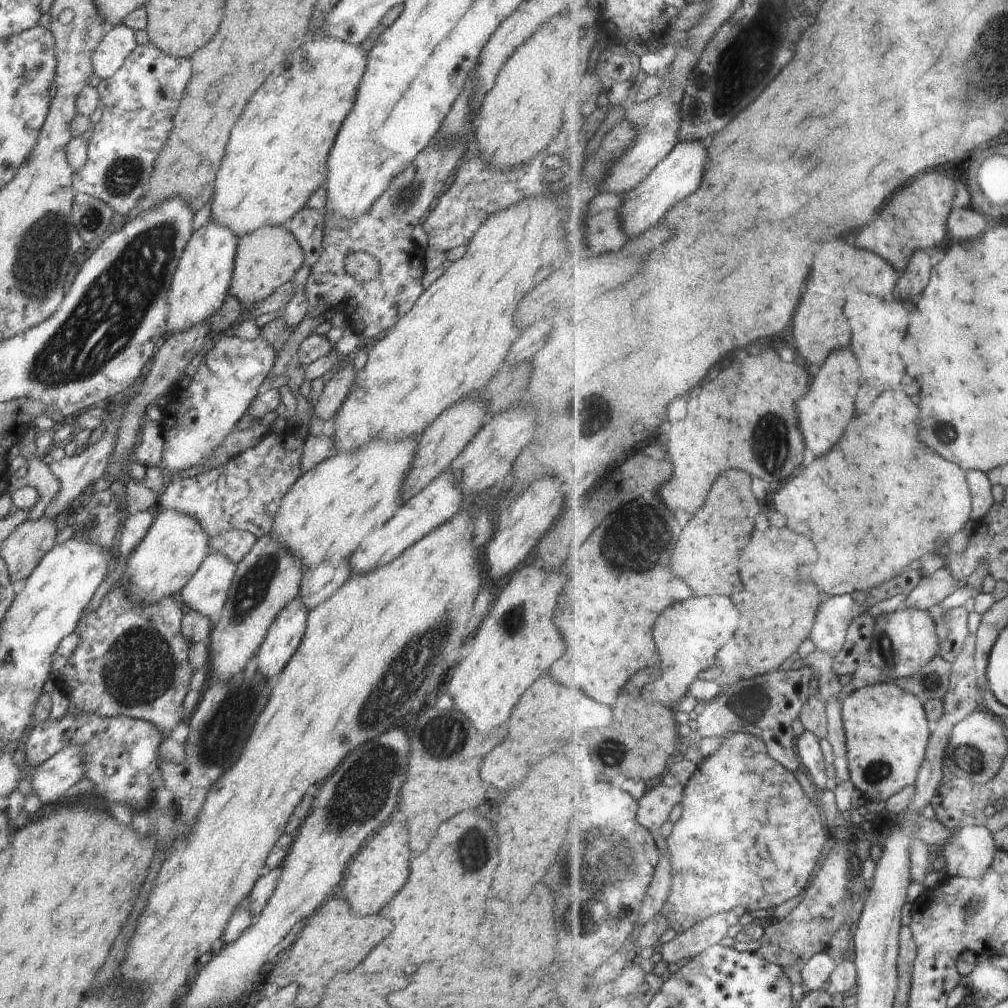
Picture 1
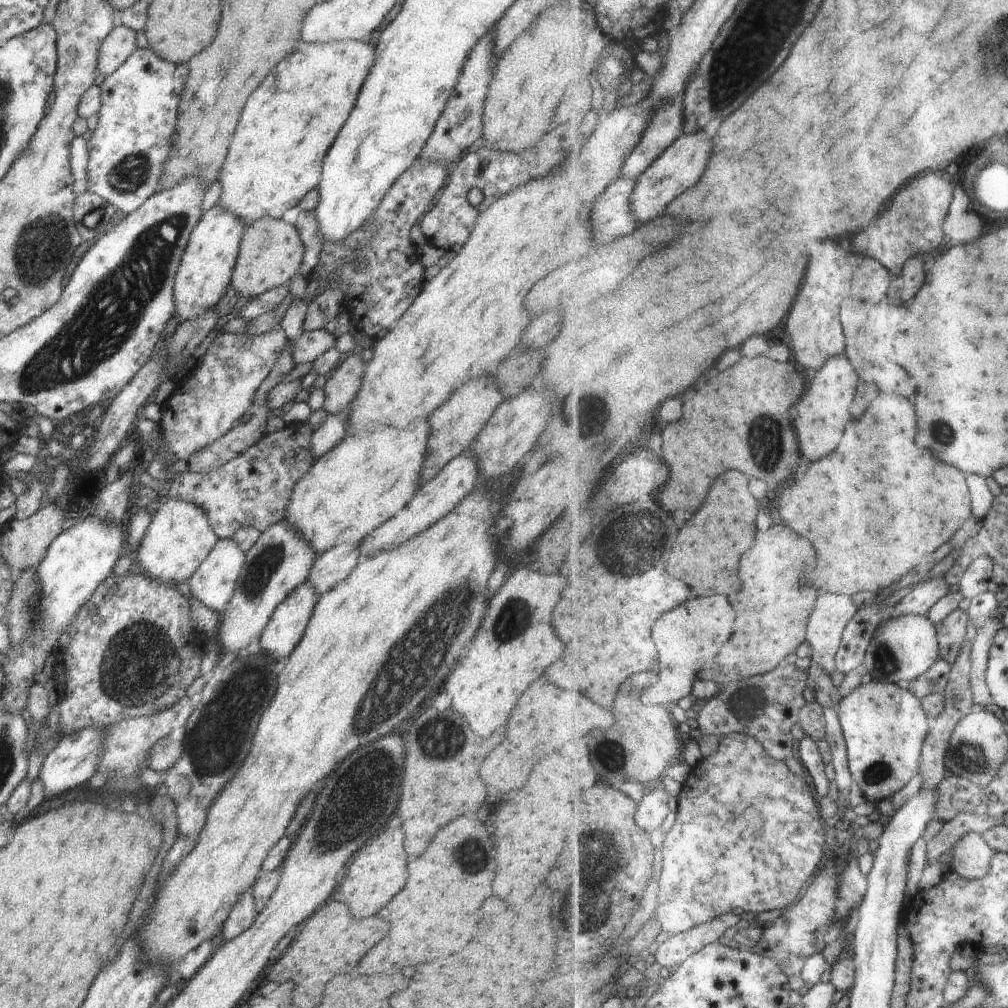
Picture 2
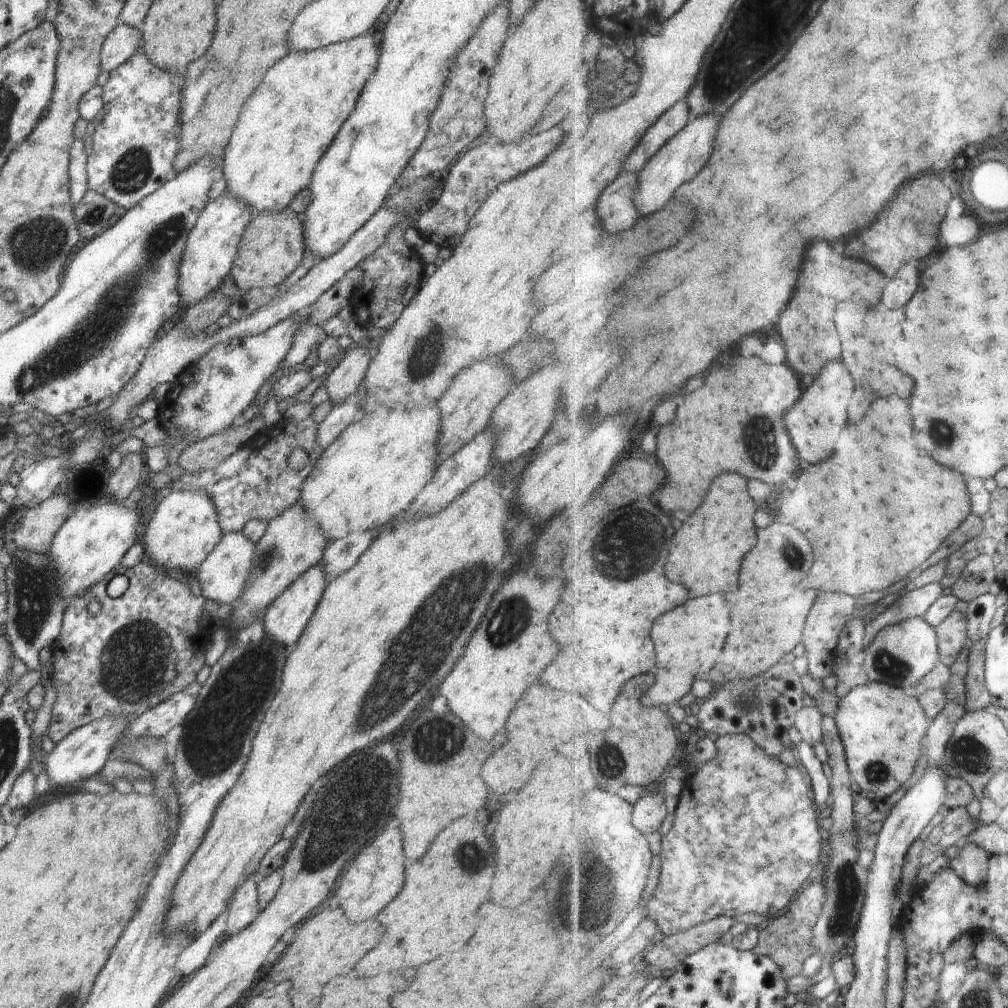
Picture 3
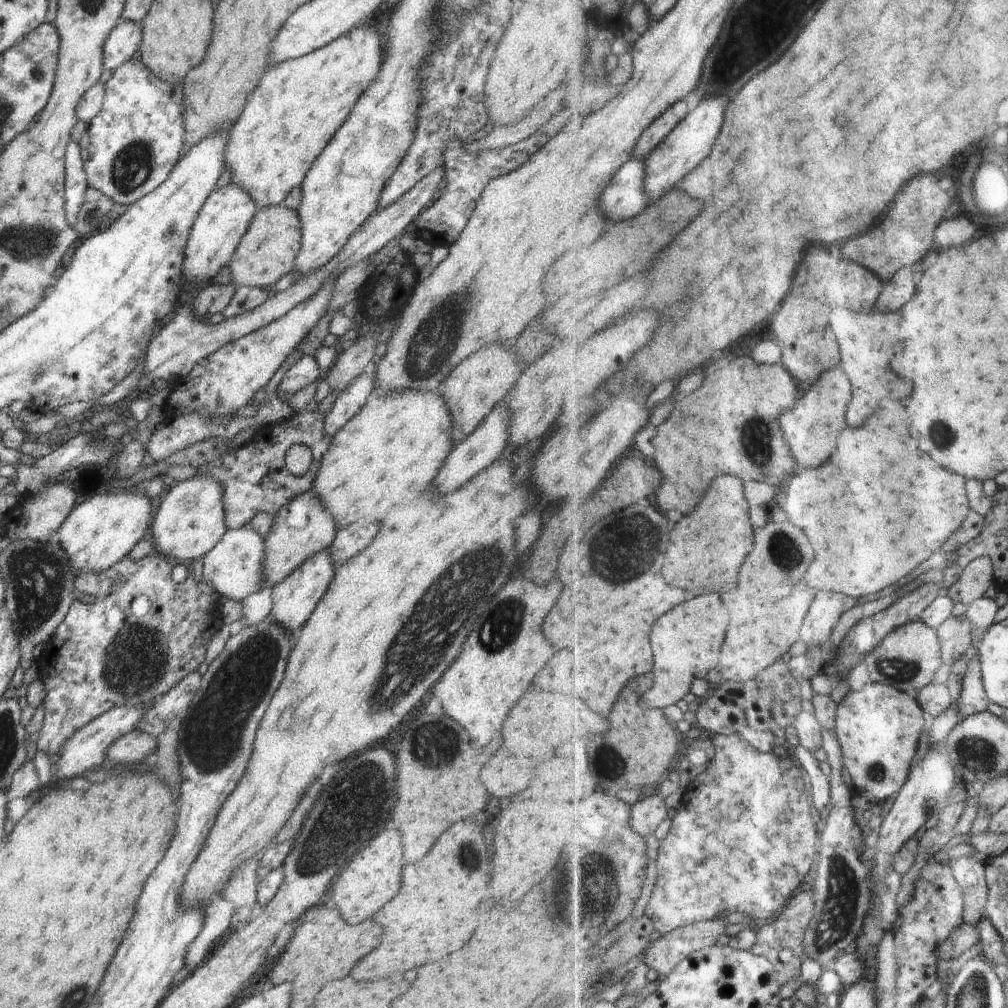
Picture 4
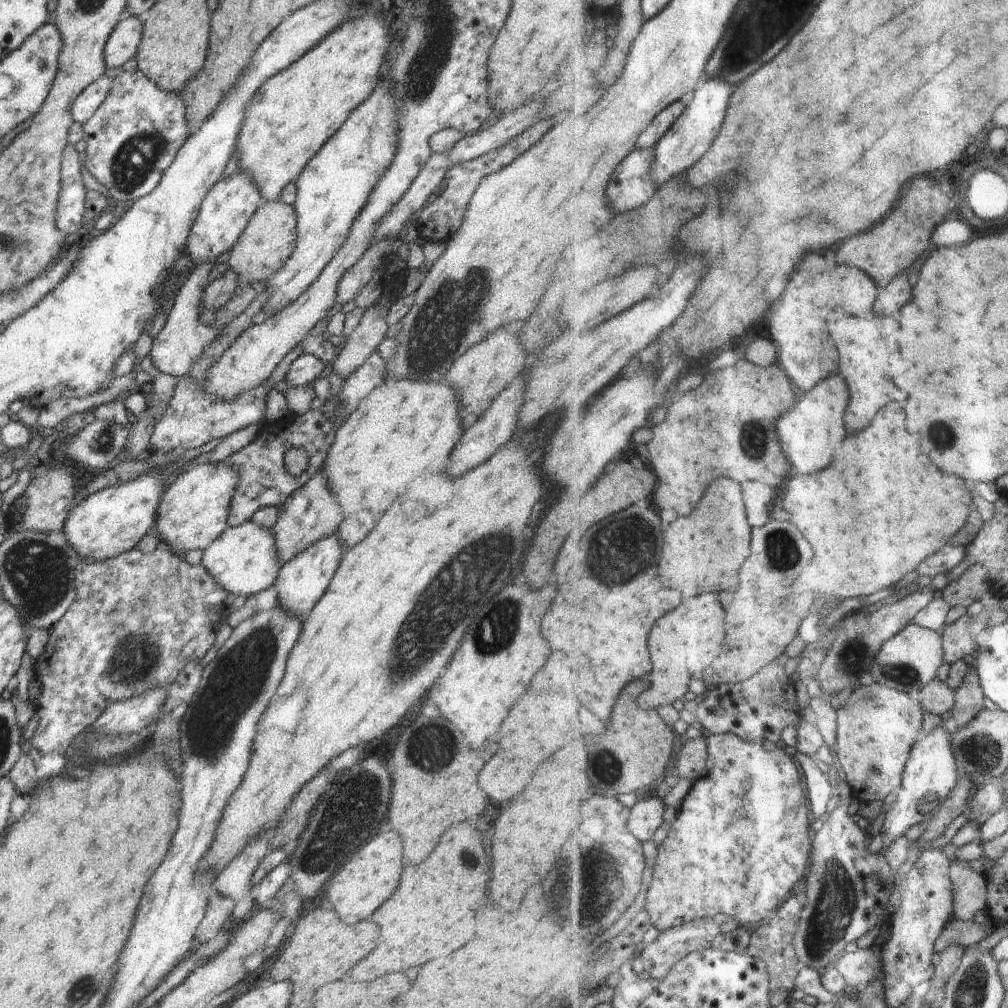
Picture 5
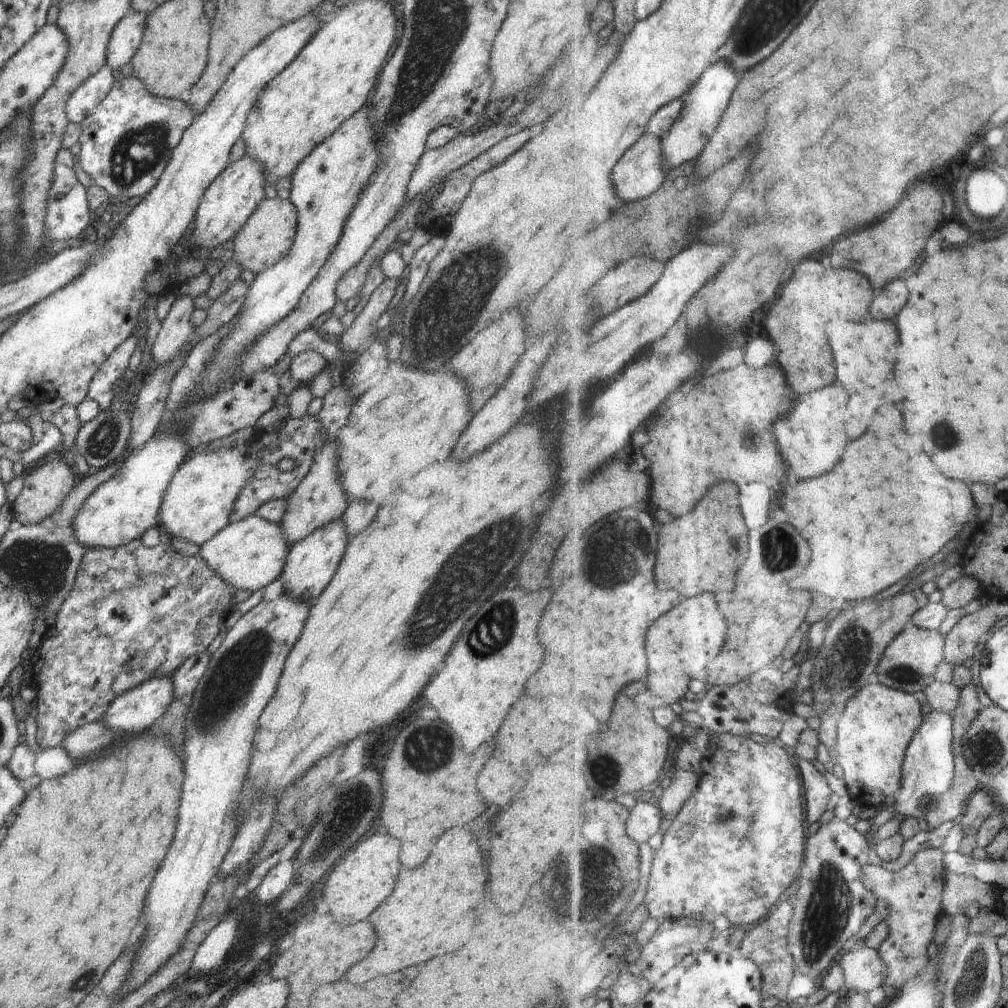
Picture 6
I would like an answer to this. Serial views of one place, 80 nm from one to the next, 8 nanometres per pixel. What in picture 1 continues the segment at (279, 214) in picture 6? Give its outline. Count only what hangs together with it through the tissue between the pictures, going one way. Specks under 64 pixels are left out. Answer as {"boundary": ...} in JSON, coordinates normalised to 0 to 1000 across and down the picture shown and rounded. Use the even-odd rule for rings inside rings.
{"boundary":[[[282,223],[258,225],[236,237],[227,292],[242,302],[244,308],[252,306],[281,282],[290,279],[302,260],[300,245]]]}

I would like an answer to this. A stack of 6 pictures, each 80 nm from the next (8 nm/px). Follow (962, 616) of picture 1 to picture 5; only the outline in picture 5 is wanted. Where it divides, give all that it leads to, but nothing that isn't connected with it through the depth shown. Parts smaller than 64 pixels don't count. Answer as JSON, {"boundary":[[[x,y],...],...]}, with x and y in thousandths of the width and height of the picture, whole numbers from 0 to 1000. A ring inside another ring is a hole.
{"boundary":[[[982,607],[974,611],[956,611],[942,619],[937,627],[938,657],[948,659],[968,645],[968,635],[976,629],[982,617]]]}

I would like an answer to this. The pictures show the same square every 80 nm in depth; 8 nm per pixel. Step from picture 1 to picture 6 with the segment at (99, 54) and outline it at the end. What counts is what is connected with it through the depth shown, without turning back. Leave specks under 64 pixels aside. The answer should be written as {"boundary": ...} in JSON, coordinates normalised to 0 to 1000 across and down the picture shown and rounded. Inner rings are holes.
{"boundary":[[[131,11],[113,27],[105,51],[105,64],[113,71],[118,72],[118,68],[131,60],[141,42],[143,29],[143,14]]]}

